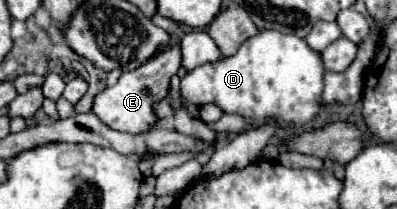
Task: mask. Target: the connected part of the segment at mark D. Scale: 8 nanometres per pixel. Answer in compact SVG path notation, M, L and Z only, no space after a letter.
M261 31L255 37L249 37L235 55L223 57L215 63L203 63L189 71L179 85L179 97L181 105L207 105L215 103L221 107L223 113L235 113L251 121L267 121L275 119L279 123L289 123L289 125L305 125L311 119L315 119L323 107L321 93L323 93L323 75L325 75L325 65L321 59L321 53L315 53L305 39L295 37L295 35L285 35L285 33L275 33L275 31Z

